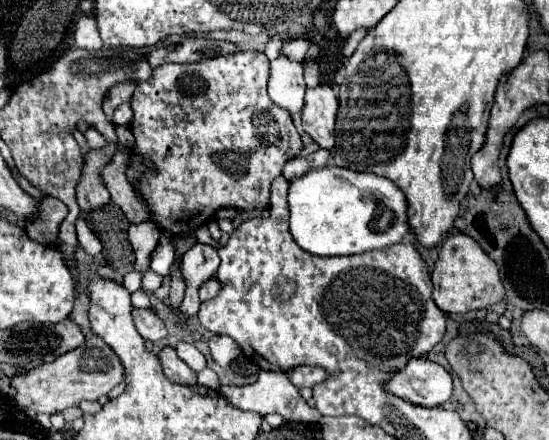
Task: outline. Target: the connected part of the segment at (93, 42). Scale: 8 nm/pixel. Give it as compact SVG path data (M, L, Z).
M82 16L76 22L74 42L76 42L76 46L86 48L86 50L100 50L102 48L102 40L98 36L98 26L96 26L96 20L94 18Z

